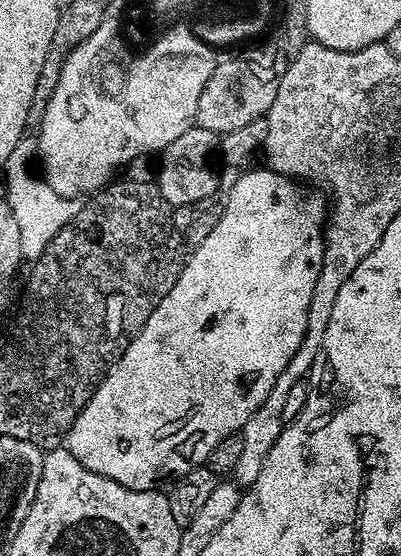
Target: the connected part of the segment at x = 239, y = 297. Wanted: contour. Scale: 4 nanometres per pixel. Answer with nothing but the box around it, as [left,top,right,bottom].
[66,167,330,491]

